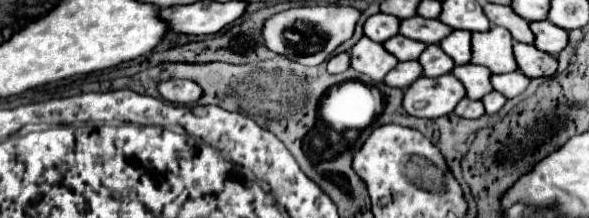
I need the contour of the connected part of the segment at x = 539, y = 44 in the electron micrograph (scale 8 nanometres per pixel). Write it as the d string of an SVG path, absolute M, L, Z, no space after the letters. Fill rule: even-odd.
M546 19L544 21L536 21L536 23L530 23L530 29L534 33L534 47L540 49L540 51L544 51L544 53L556 55L568 43L566 31L560 29L560 27L554 27Z

